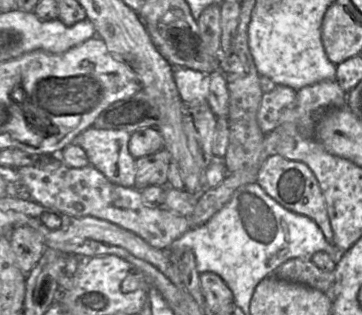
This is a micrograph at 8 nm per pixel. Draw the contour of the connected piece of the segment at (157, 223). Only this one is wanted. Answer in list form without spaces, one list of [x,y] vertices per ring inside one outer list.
[[[59,155],[42,159],[44,162],[23,166],[16,170],[22,195],[63,213],[75,216],[92,216],[129,230],[154,248],[169,250],[171,244],[192,229],[190,219],[166,207],[148,205],[140,190],[111,182],[91,164],[82,168],[67,166]]]

